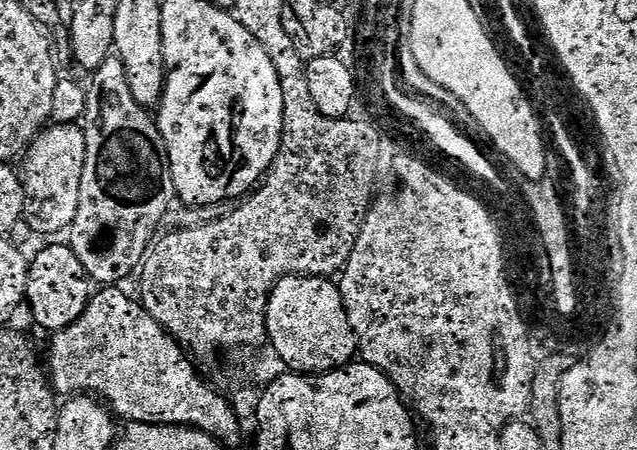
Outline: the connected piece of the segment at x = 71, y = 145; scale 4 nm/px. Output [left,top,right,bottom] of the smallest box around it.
[22,123,87,236]

